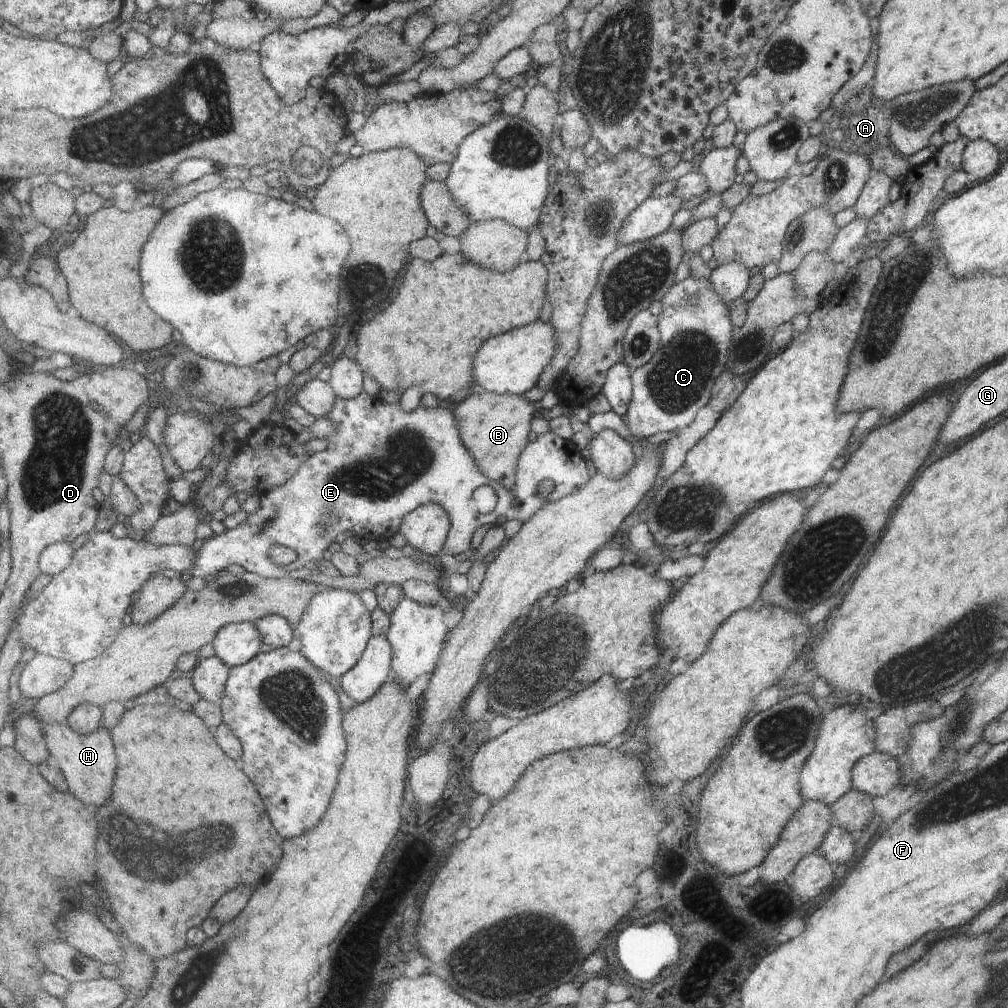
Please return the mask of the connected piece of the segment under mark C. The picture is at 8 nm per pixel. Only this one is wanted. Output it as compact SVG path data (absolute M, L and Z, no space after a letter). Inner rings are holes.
M683 278L673 285L669 294L661 301L662 307L658 314L661 344L657 354L641 368L632 369L634 395L624 420L611 412L589 416L586 423L592 434L596 435L603 430L615 430L625 440L637 439L646 443L649 436L657 432L679 432L687 428L696 419L697 413L708 404L712 396L712 387L724 369L728 356L729 344L732 342L735 330L729 320L728 305L716 292L707 278Z

